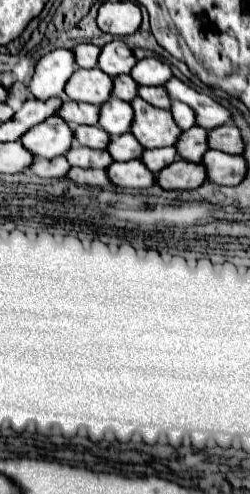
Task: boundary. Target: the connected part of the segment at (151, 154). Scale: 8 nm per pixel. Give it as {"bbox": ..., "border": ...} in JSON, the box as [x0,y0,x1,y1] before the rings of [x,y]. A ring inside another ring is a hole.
{"bbox":[141,147,177,173],"border":[[[163,147],[163,149],[149,149],[143,153],[141,161],[153,169],[153,173],[159,173],[167,165],[171,165],[177,159],[177,149],[175,147]]]}

